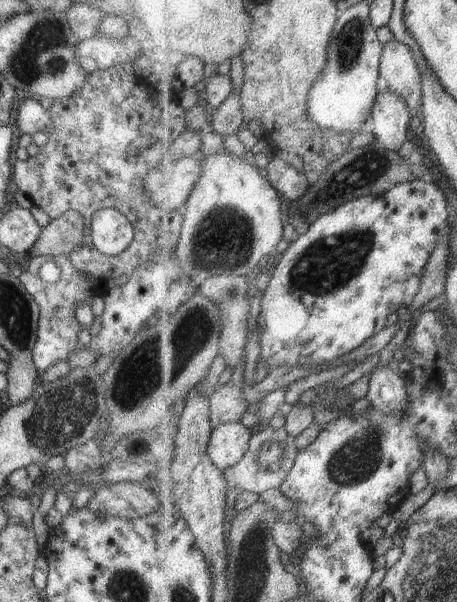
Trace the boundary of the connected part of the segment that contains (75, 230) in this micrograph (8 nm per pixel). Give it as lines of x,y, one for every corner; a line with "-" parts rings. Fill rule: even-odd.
71,209
62,212
57,218
40,229
37,240
29,250
29,256
68,255
79,249
83,240
82,216

